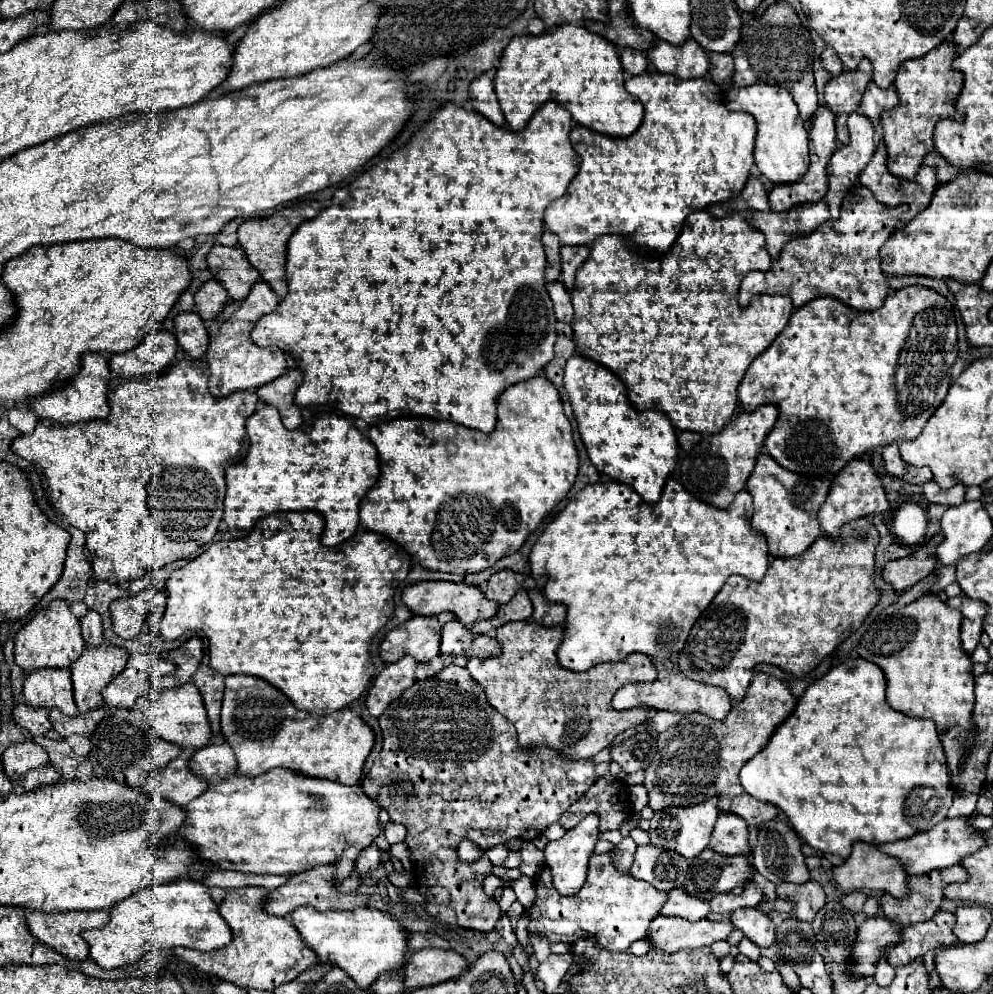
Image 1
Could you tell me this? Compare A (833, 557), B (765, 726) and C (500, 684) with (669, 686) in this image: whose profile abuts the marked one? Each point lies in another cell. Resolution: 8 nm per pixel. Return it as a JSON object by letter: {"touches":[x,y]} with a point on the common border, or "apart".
{"A":{"touches":[706,683]},"B":{"touches":[709,716]},"C":{"touches":[634,707]}}

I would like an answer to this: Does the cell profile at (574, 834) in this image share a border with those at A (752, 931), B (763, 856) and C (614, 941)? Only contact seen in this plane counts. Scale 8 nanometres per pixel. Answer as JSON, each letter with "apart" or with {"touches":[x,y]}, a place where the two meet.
{"A":"apart","B":"apart","C":{"touches":[582,885]}}

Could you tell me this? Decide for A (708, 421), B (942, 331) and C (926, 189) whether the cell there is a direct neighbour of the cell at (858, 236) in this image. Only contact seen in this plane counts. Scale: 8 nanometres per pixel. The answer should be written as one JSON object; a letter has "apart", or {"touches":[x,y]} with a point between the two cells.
{"A":{"touches":[760,294]},"B":{"touches":[844,303]},"C":{"touches":[876,198]}}

